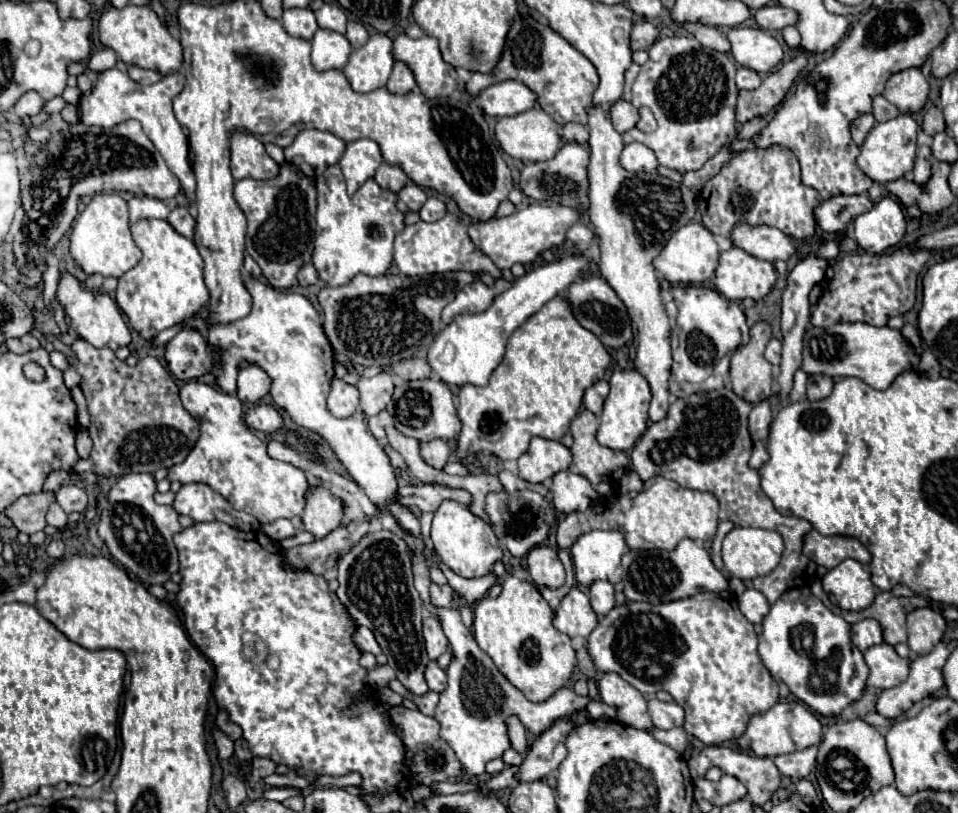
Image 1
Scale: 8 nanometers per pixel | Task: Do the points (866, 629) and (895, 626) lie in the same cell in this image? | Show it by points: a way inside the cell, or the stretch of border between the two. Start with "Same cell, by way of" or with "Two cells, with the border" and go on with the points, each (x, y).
Two cells, with the border (851, 625), (856, 624), (861, 620), (866, 620), (869, 618), (877, 620), (877, 622), (879, 622), (879, 624), (881, 625), (884, 641)

